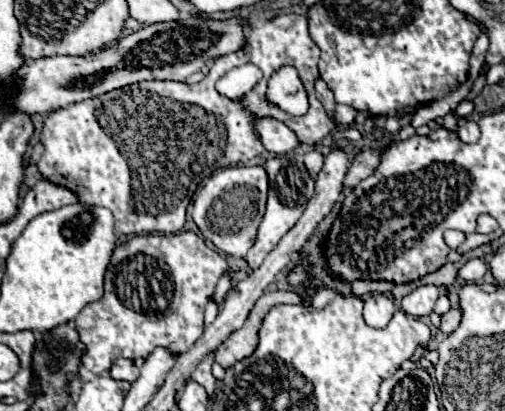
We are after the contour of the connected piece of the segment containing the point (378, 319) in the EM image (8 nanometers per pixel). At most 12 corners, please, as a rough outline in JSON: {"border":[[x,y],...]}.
{"border":[[366,294],[364,320],[384,328],[396,312],[384,294]]}

